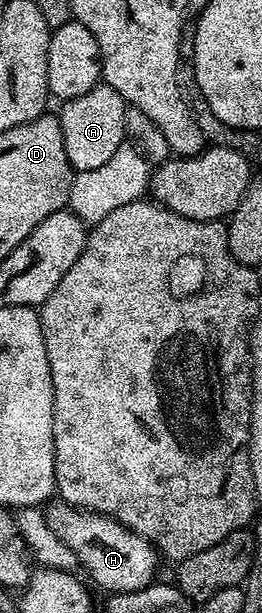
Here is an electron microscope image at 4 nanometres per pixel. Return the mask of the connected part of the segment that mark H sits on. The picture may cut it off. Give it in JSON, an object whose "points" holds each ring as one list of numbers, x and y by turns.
{"points":[[65,502,57,503,49,505,45,513,46,521,50,523,57,536,75,552,78,564,82,568,86,567,87,574,106,591,106,594,140,590,155,583,154,571,158,568,160,553,143,536,105,516,87,514]]}

